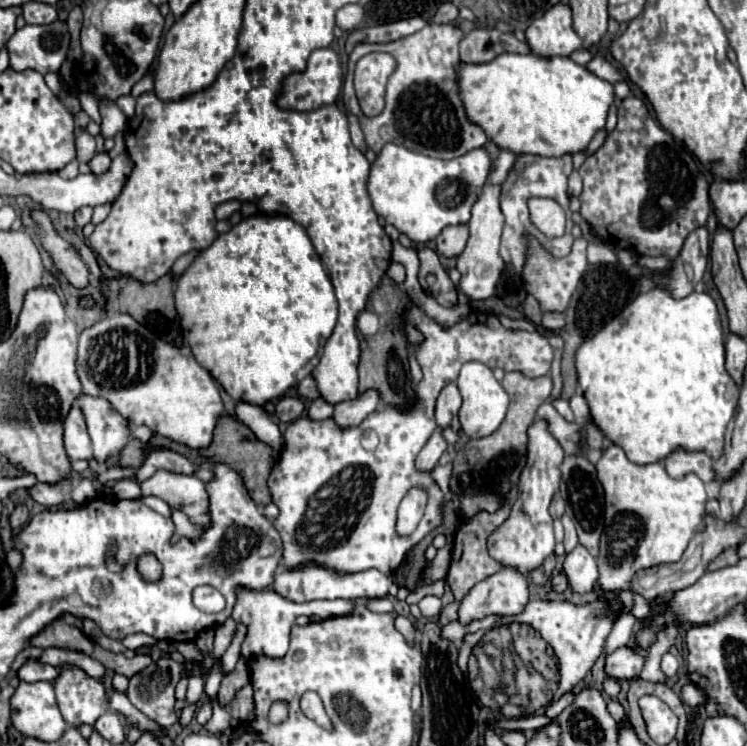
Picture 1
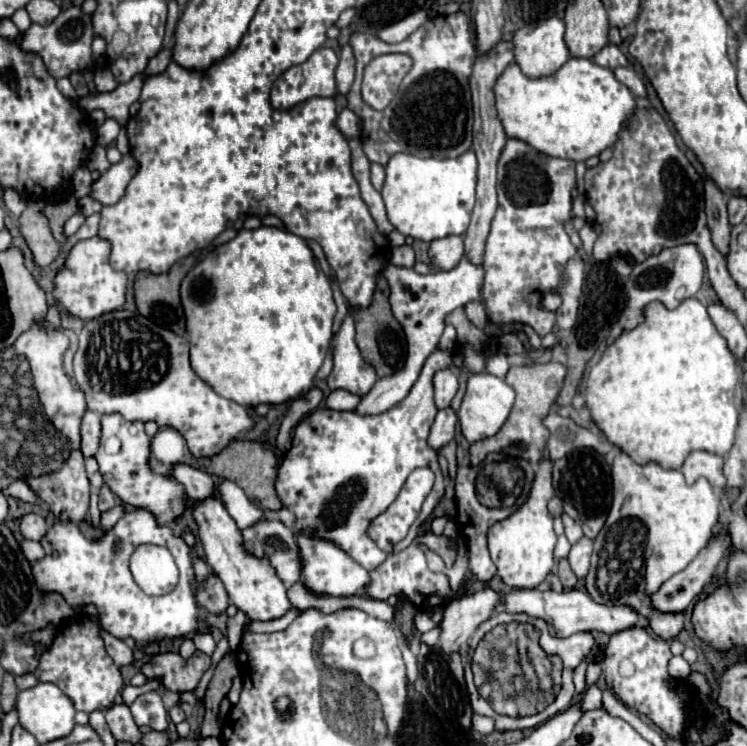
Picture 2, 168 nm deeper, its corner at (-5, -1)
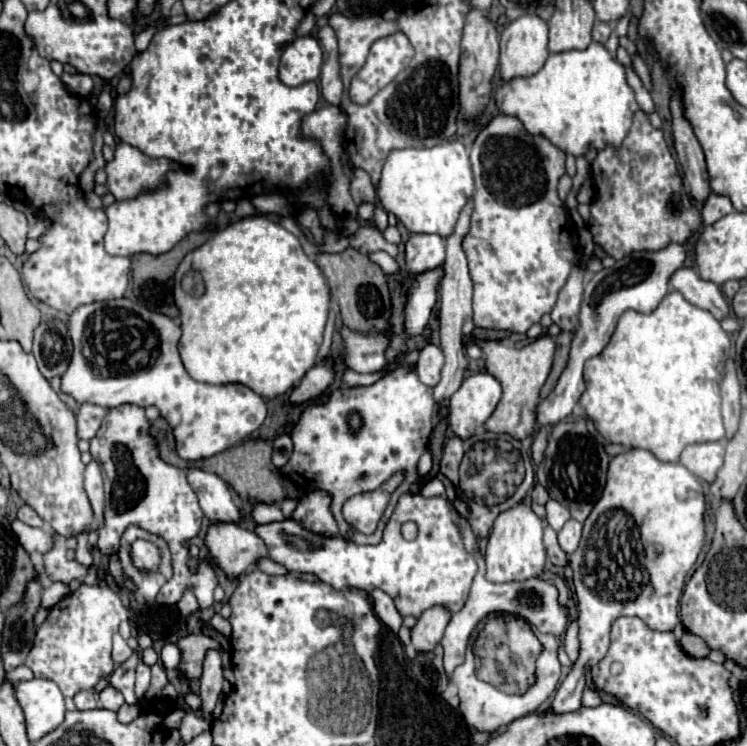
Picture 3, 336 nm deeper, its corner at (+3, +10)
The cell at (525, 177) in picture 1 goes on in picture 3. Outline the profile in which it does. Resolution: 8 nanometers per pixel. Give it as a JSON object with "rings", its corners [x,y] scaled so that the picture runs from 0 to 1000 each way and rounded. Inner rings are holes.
{"rings":[[[667,153],[637,182],[629,217],[637,241],[632,306],[621,319],[635,378],[635,434],[643,440],[704,445],[744,405],[766,354],[774,349],[760,308],[758,276],[744,260],[758,206],[726,182],[712,182],[696,161]]]}

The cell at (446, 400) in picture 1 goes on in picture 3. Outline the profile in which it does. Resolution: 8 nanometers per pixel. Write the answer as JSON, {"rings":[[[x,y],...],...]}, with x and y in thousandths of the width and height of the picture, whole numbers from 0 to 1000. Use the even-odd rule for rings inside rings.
{"rings":[[[570,461],[562,469],[562,480],[557,485],[557,501],[560,501],[562,512],[568,512],[570,517],[581,520],[589,512],[592,488],[594,488],[592,469],[586,464],[581,464],[581,461]]]}

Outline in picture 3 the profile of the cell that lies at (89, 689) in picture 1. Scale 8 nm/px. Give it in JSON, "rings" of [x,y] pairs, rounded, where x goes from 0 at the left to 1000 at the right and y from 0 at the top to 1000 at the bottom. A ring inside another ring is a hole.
{"rings":[[[110,783],[99,796],[91,796],[67,818],[64,828],[48,845],[46,866],[32,890],[48,909],[72,912],[91,936],[107,925],[126,925],[134,909],[153,901],[153,887],[147,882],[150,850],[163,831],[171,831],[171,818],[163,812],[155,794],[142,783]]]}

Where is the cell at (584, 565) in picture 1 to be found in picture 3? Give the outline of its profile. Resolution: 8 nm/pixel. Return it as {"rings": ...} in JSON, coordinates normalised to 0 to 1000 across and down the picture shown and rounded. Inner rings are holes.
{"rings":[[[760,697],[760,700],[755,702],[755,708],[747,713],[750,735],[752,735],[758,743],[766,743],[766,740],[774,735],[776,718],[779,718],[779,702],[771,700],[771,697]]]}

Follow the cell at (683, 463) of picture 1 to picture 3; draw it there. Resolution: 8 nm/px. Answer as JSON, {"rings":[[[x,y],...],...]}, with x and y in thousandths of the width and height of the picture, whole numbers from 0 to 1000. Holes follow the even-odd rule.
{"rings":[[[967,592],[924,595],[916,601],[910,619],[937,643],[953,646],[969,619],[969,595]]]}

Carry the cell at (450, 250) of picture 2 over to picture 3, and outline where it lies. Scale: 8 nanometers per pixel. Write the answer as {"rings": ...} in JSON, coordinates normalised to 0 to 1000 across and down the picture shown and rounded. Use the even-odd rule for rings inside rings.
{"rings":[[[552,314],[544,324],[546,365],[568,365],[592,357],[597,349],[597,322],[586,314]]]}

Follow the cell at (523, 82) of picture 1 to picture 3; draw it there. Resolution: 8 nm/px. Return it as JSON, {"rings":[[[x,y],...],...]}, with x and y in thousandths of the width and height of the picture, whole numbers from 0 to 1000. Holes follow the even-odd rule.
{"rings":[[[793,56],[784,67],[739,70],[728,91],[712,102],[667,107],[661,134],[672,153],[693,158],[707,177],[734,185],[744,198],[766,209],[784,206],[790,198],[806,201],[811,196],[830,196],[846,169],[846,155],[854,147],[849,123],[838,113],[835,88],[825,83],[803,56]]]}

